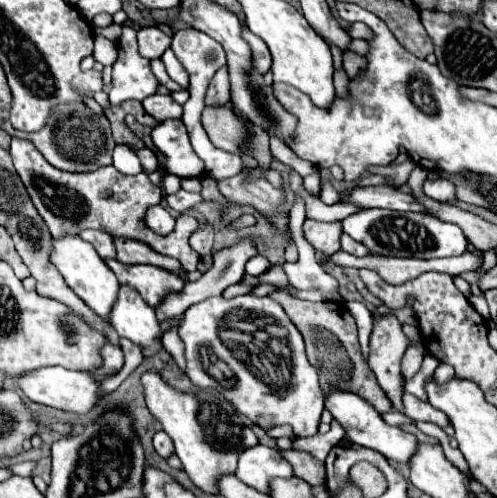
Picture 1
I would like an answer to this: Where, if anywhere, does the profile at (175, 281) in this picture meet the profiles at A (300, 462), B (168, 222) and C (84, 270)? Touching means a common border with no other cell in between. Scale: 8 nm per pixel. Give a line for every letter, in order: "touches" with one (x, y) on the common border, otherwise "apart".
A: apart
B: apart
C: touches (112, 271)

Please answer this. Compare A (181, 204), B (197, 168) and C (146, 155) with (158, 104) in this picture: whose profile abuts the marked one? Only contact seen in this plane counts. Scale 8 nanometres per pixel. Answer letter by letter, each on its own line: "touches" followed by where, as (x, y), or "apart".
A: apart
B: touches (170, 118)
C: apart

